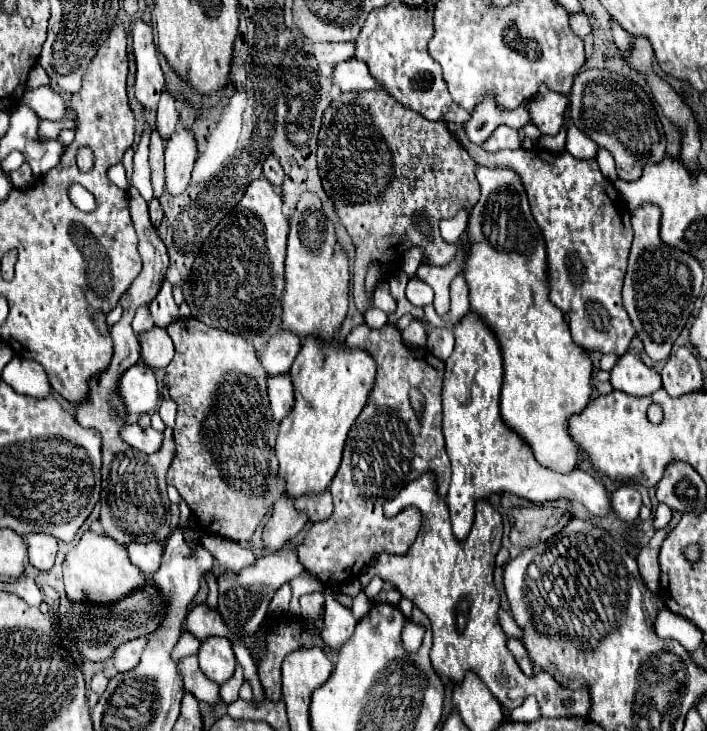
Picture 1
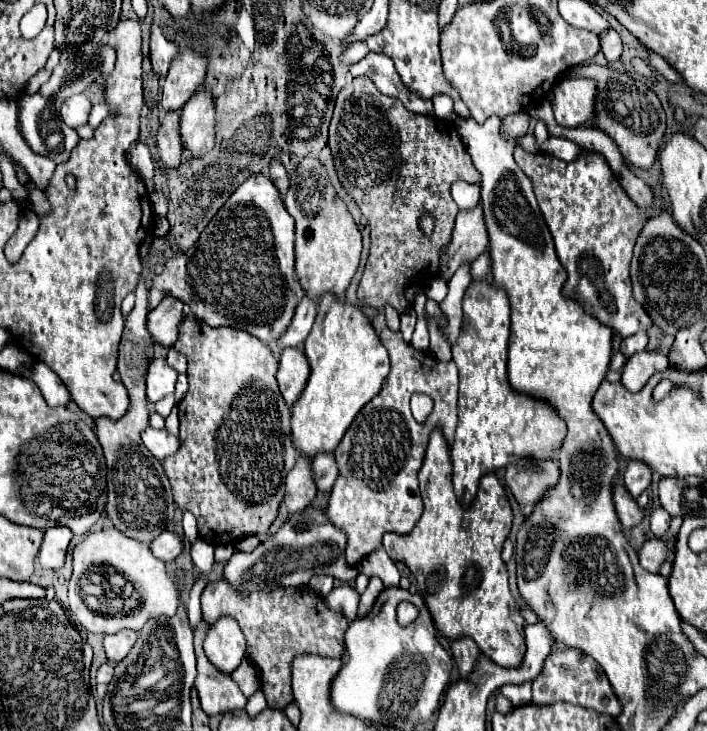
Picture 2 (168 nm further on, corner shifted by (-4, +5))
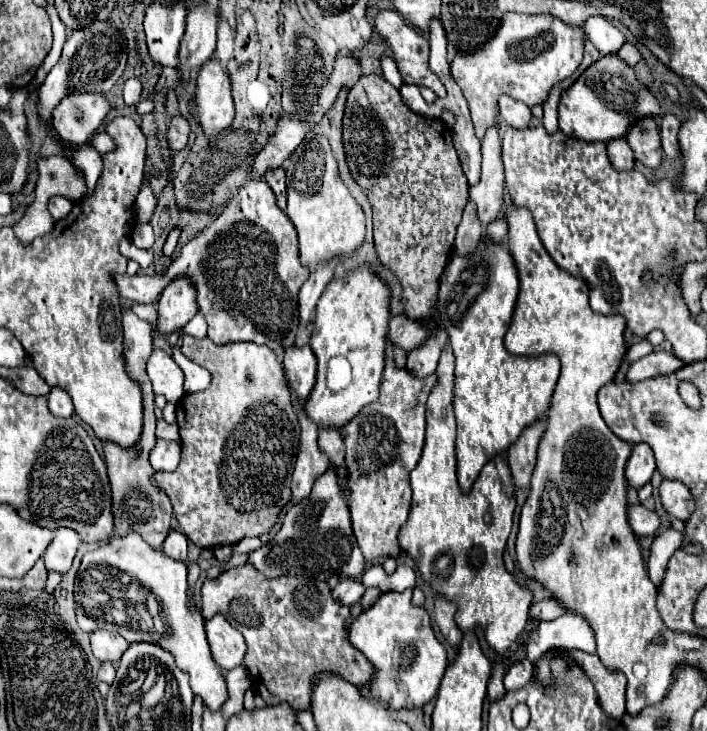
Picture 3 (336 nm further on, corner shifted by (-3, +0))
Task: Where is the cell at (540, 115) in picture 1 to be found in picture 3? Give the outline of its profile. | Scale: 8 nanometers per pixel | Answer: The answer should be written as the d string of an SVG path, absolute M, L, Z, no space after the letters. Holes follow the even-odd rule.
M611 54L591 64L571 88L563 90L559 102L559 128L565 136L577 140L607 142L611 138L621 138L635 118L651 114L659 114L659 102L635 80L633 70L615 54Z

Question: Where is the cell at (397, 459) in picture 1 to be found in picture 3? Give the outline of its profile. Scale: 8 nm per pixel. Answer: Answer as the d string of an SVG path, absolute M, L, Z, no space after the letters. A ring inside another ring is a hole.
M387 336L381 396L339 430L347 450L345 468L349 472L345 500L351 512L353 534L365 560L399 554L397 532L407 522L411 510L413 492L409 486L409 474L421 458L425 440L425 402L437 384L435 376L437 374L419 378L409 374L407 368L397 368L393 360L393 344Z

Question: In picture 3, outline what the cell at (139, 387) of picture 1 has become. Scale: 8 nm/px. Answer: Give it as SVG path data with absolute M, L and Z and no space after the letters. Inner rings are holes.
M155 350L147 362L147 374L153 384L155 396L165 396L169 402L179 402L185 396L183 390L183 372L163 350Z

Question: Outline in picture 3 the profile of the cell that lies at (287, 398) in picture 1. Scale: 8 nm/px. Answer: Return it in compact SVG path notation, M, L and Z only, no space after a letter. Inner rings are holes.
M309 346L287 348L283 368L285 368L285 378L291 392L299 400L307 400L315 384L315 372L317 372L317 360L313 350Z

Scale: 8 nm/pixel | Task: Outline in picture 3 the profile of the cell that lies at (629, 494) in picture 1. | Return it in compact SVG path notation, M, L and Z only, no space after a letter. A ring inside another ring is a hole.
M647 444L633 446L631 456L627 460L627 466L625 466L627 484L631 488L639 490L641 486L645 486L651 480L653 472L655 472L655 458L653 458L651 448Z

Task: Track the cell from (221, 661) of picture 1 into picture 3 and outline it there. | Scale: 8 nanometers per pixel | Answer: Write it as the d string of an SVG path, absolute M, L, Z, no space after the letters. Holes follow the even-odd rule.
M217 614L211 620L207 620L205 632L207 632L213 660L221 670L231 670L243 664L245 640L223 616Z

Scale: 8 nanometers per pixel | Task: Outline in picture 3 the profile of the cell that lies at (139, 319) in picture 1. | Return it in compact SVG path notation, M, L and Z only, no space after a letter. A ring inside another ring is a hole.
M265 180L247 182L239 188L239 192L229 200L225 210L207 226L203 228L193 240L189 240L179 258L171 262L171 266L161 276L119 276L117 288L121 298L131 298L141 304L153 304L161 290L167 288L177 278L189 278L195 292L199 312L207 318L209 324L209 338L215 344L227 342L255 342L269 346L271 350L285 350L293 344L295 334L299 330L299 310L297 310L297 294L303 282L309 278L309 268L299 264L299 250L297 250L297 232L287 218L287 214L277 206L275 194L271 192Z

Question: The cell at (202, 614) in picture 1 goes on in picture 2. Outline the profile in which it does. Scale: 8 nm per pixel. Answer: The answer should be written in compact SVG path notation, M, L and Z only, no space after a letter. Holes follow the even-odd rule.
M226 579L210 581L202 591L202 615L208 623L218 621L222 615L230 615L238 621L248 647L246 657L254 661L260 671L260 689L266 695L268 707L284 709L294 701L292 695L292 659L304 653L316 653L324 657L344 657L344 633L348 619L328 611L324 597L308 587L276 587L276 591L248 593L236 591Z

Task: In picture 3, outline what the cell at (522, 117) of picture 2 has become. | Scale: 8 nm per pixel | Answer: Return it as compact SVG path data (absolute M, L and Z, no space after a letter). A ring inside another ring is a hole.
M509 96L499 98L499 110L501 110L501 118L505 120L505 124L509 124L509 126L513 126L517 130L527 128L529 120L533 118L529 106L525 106L523 102L511 100Z

